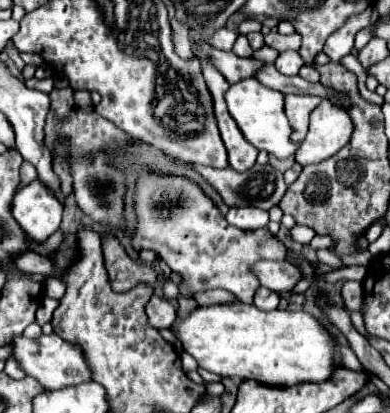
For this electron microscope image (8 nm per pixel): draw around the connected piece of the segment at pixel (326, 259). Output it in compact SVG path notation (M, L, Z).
M319 249L319 251L317 251L317 257L319 257L319 263L321 263L321 265L329 265L329 267L339 267L339 265L343 265L343 263L339 261L339 257L337 257L333 251L329 251L329 249Z

